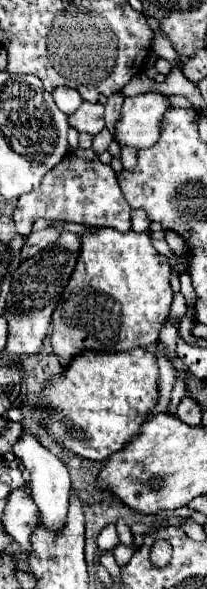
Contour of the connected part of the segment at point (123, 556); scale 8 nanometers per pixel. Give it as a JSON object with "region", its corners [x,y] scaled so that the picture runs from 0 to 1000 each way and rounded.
{"region":[[[575,924],[575,927],[556,930],[556,937],[546,937],[546,944],[556,944],[556,951],[565,951],[565,961],[575,961],[575,964],[594,964],[594,961],[633,951],[633,944],[643,944],[643,937],[652,937],[652,934],[662,934],[652,927],[643,927],[643,930],[604,930],[604,927],[585,927],[585,924]]]}

